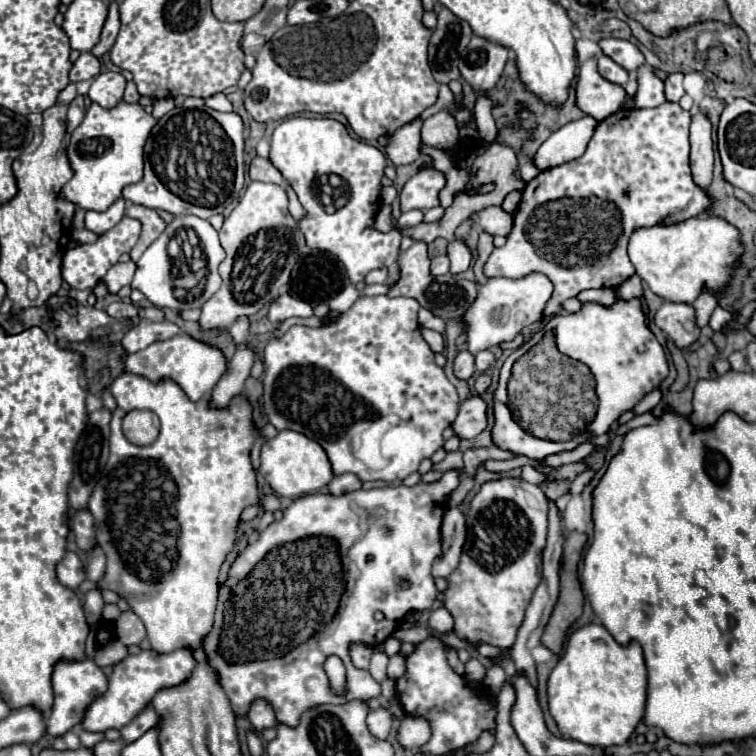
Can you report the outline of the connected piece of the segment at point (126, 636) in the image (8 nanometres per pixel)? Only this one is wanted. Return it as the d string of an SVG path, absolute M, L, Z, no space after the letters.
M122 612L120 618L114 622L116 626L116 636L122 644L140 644L146 638L146 628L142 626L142 620L132 612Z

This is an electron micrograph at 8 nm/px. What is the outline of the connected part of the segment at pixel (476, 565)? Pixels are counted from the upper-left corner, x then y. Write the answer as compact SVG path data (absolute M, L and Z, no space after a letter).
M500 478L486 482L470 502L466 516L466 542L462 548L458 568L448 576L444 606L454 618L454 632L468 644L486 642L496 648L508 650L514 644L518 626L522 624L524 610L542 580L542 550L546 544L548 528L548 498L544 492L516 478Z

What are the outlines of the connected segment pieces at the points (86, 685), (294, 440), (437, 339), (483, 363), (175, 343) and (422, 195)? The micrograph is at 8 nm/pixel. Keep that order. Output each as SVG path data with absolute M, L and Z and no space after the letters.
M86 656L84 660L60 660L52 670L52 688L54 704L50 708L50 714L46 716L46 730L52 736L62 736L78 722L82 722L82 710L86 710L90 698L96 698L98 694L104 694L108 690L108 678L90 656Z
M282 430L272 440L264 442L260 448L260 474L272 486L278 496L298 498L304 494L314 494L332 480L332 468L322 446L300 432Z
M422 328L420 332L422 332L424 340L430 344L430 348L432 348L434 352L442 352L442 350L444 350L444 340L442 340L442 334L438 334L438 332L434 332L434 330L428 330L428 328Z
M482 350L474 356L474 366L476 366L476 372L486 372L488 368L494 366L494 354L490 350Z
M178 334L170 340L154 342L140 352L128 354L124 368L126 372L144 376L154 384L160 380L174 380L192 402L198 402L200 398L206 398L210 394L210 390L216 386L220 376L226 372L226 358L218 348L198 342L186 334Z
M420 170L414 178L410 178L400 192L400 202L402 210L428 210L440 204L438 192L446 184L444 174L438 170Z

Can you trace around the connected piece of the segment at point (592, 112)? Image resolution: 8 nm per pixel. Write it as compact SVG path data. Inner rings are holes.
M596 58L582 62L576 86L576 104L594 120L604 120L618 112L626 100L622 86L608 82L596 70Z

